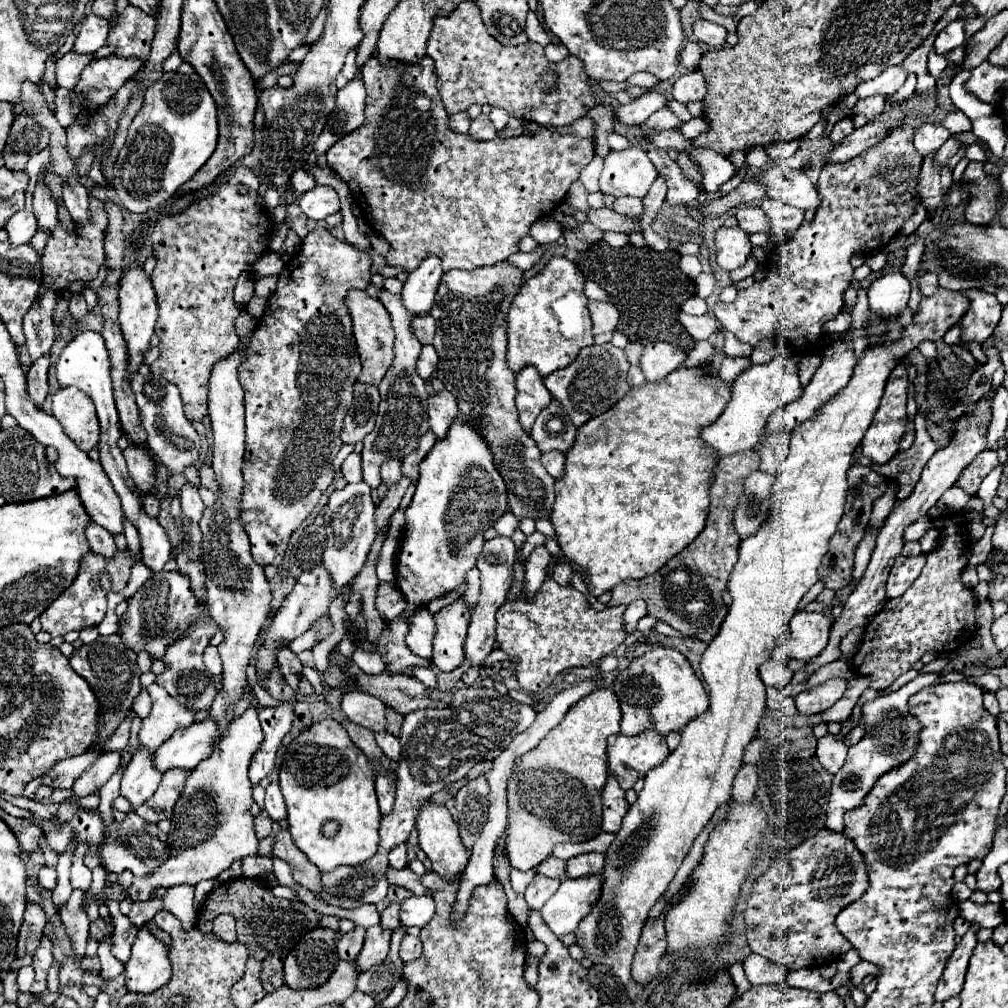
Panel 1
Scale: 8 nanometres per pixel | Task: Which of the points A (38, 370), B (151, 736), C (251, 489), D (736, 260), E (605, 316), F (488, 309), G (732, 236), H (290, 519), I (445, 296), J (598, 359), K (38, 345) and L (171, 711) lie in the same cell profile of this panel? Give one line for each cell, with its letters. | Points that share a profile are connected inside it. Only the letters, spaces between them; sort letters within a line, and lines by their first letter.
A
B L
C H
D G
E
F I
J
K

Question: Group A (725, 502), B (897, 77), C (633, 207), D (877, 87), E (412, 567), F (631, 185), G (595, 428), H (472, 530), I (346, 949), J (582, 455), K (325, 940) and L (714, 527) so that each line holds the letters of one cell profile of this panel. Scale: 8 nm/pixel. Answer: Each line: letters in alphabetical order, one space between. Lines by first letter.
A L
B D
C
E H
F
G J
I
K

